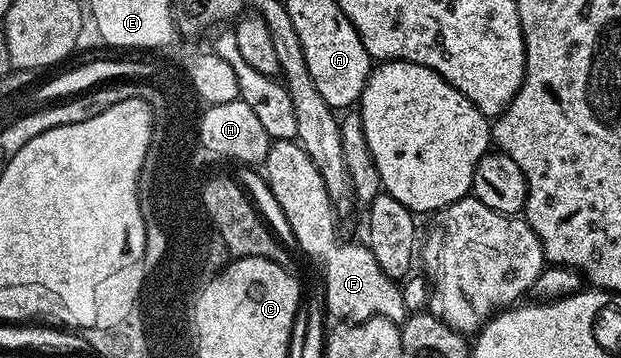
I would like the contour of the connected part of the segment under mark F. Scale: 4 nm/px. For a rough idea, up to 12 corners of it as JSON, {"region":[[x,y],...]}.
{"region":[[273,140],[269,190],[320,264],[338,321],[409,313],[370,247],[337,239],[325,180],[298,141]]}

